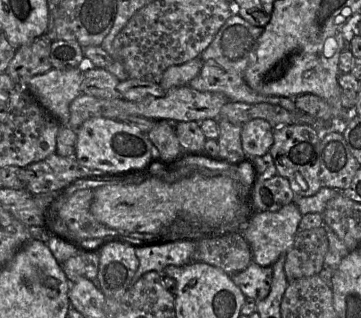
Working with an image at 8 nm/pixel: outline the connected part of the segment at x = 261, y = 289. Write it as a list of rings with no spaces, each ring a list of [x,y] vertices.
[[[251,262],[245,270],[233,274],[231,278],[249,300],[258,302],[265,299],[270,292],[272,273],[272,267]]]

